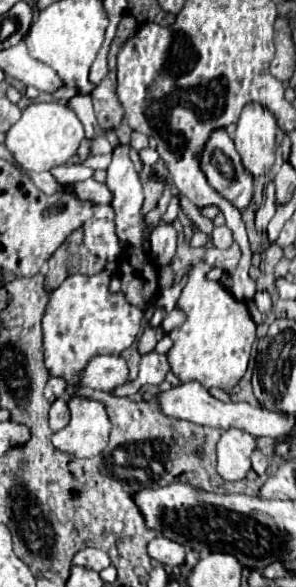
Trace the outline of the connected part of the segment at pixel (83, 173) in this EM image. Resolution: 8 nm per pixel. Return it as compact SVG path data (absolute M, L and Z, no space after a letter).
M69 163L51 169L51 173L59 183L79 183L93 177L93 169L85 165L69 165Z

